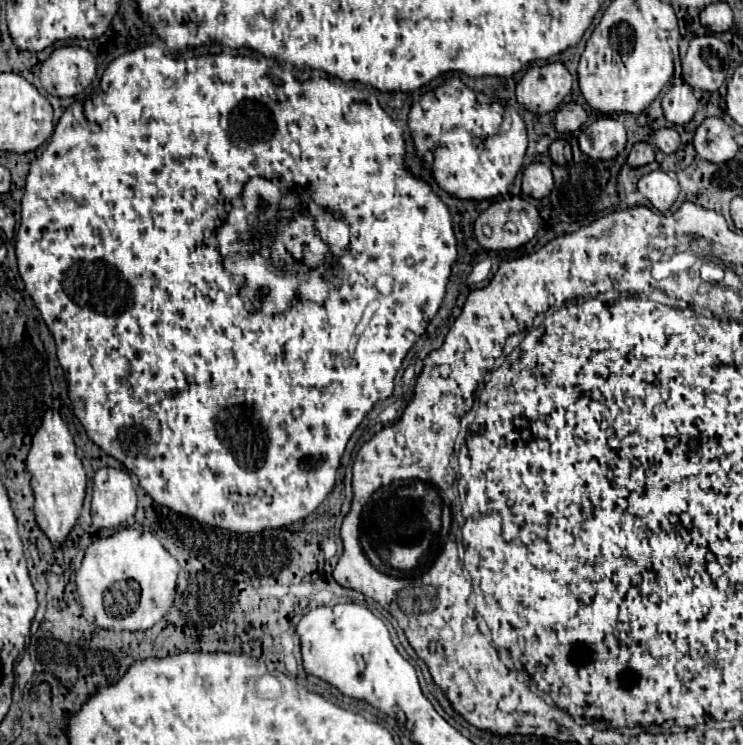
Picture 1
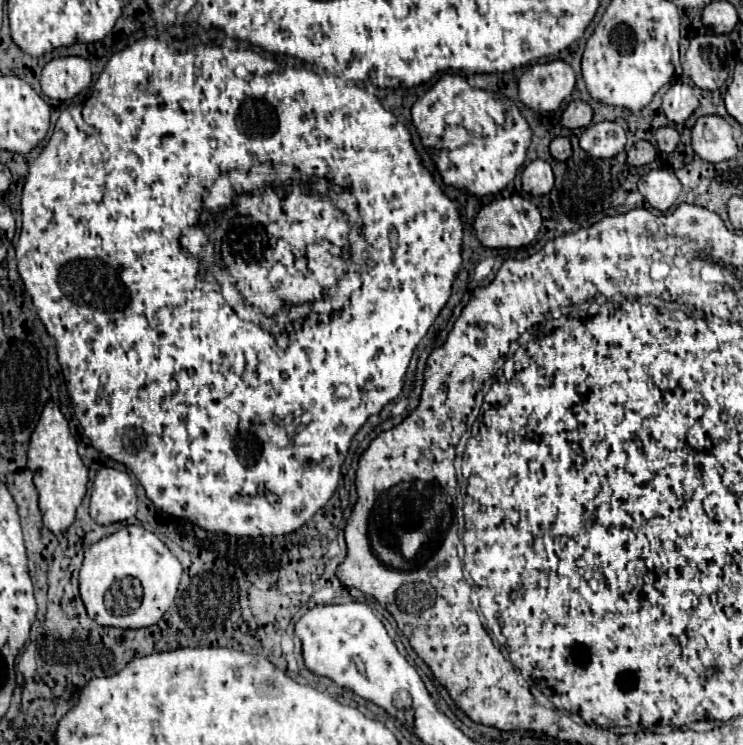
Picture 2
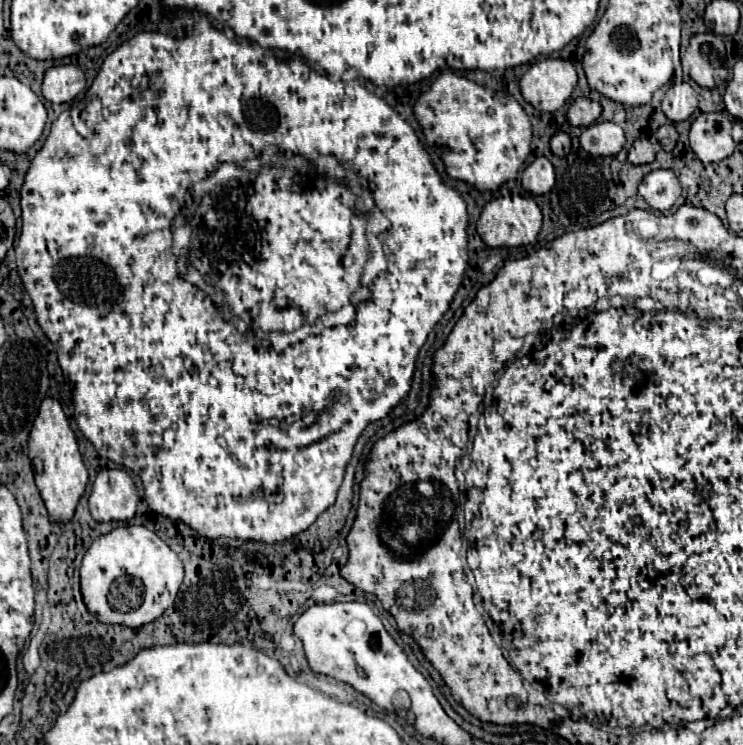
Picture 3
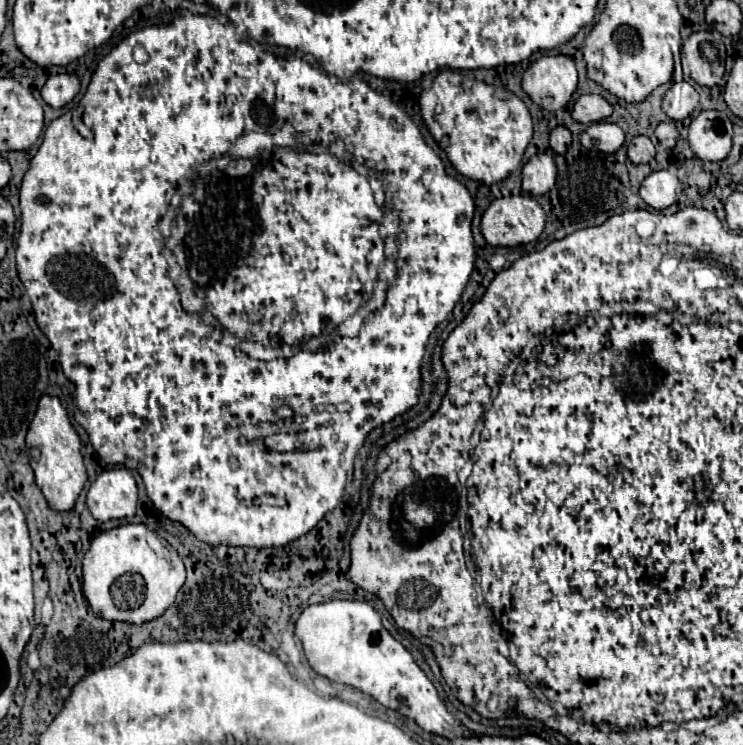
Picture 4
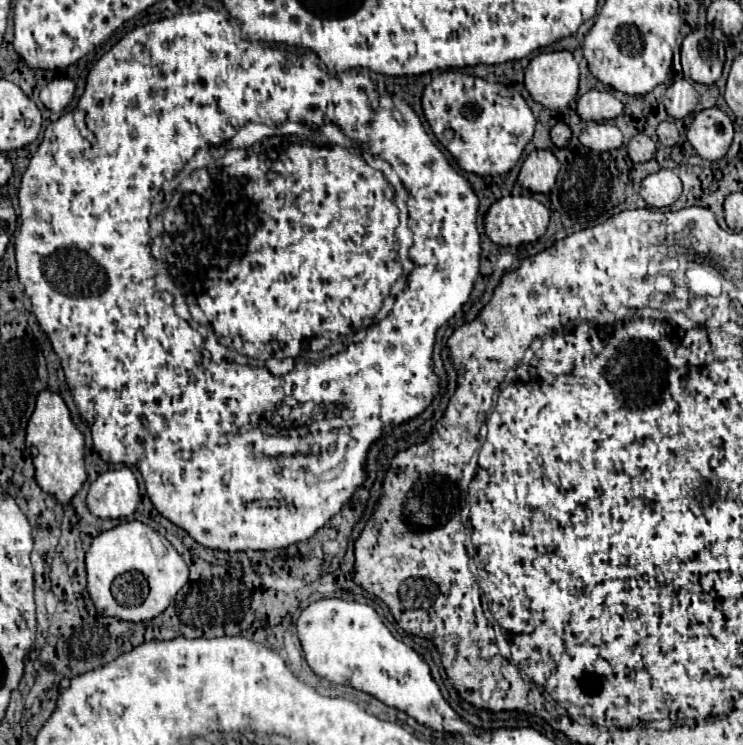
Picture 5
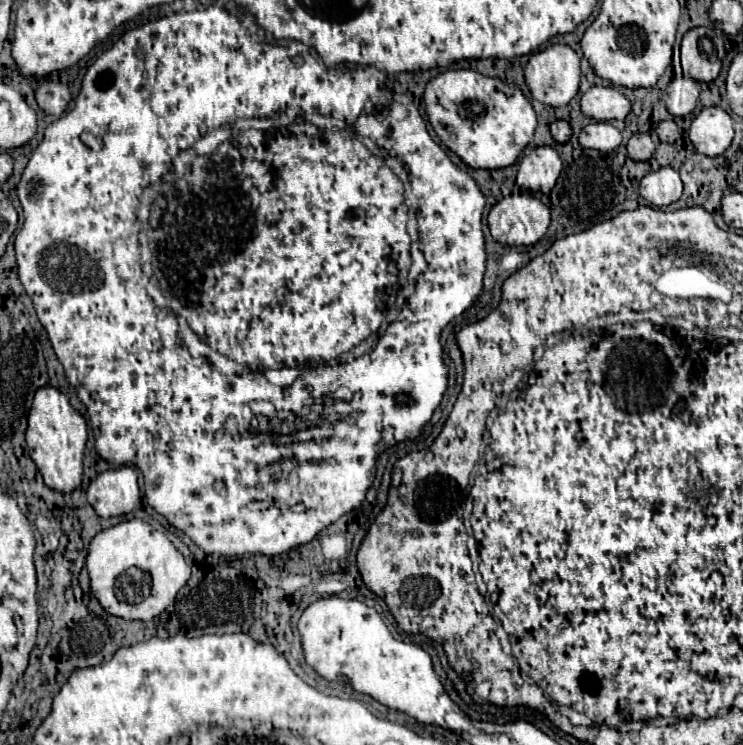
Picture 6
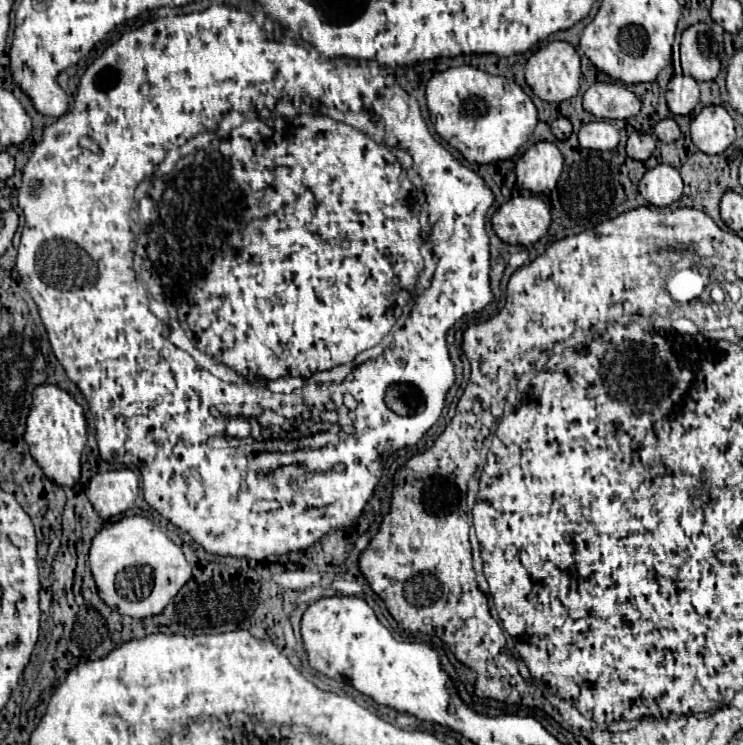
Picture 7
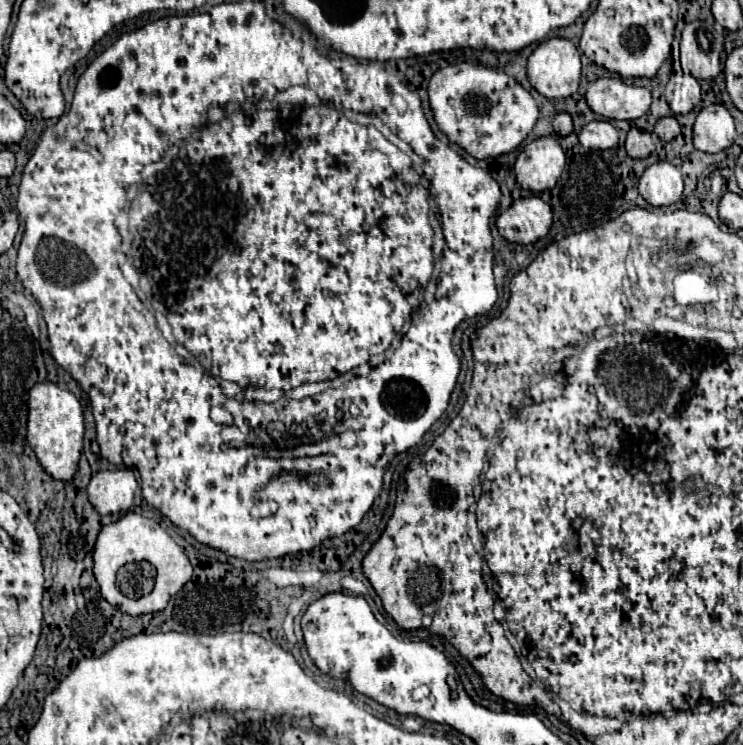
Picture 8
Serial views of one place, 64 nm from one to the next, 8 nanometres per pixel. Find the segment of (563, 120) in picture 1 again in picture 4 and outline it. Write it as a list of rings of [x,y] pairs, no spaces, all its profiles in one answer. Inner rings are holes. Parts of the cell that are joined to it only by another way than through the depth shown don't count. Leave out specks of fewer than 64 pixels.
[[[596,94],[580,96],[572,108],[572,118],[582,124],[600,122],[600,120],[608,118],[610,114],[612,114],[612,106],[602,96],[596,96]]]

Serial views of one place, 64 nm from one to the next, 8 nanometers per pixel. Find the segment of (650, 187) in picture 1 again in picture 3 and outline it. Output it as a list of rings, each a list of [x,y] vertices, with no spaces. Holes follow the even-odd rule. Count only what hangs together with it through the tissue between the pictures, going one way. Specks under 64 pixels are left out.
[[[652,170],[642,178],[638,192],[654,210],[664,212],[678,200],[680,182],[672,170]]]

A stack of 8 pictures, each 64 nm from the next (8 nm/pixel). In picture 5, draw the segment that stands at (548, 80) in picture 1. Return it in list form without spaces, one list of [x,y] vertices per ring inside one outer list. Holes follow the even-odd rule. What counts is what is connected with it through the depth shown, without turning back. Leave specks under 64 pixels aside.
[[[542,52],[534,56],[524,74],[524,86],[532,100],[548,110],[564,110],[578,92],[578,64],[570,52]]]

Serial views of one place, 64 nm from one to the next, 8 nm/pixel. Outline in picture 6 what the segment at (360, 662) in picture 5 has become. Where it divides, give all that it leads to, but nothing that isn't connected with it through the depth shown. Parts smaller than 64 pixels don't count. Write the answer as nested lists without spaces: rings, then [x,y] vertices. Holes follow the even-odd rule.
[[[332,596],[312,602],[298,620],[298,636],[306,664],[330,682],[350,680],[356,692],[364,692],[388,708],[402,710],[422,724],[448,729],[446,714],[460,712],[434,674],[430,656],[416,644],[396,640],[378,612],[360,600]]]

